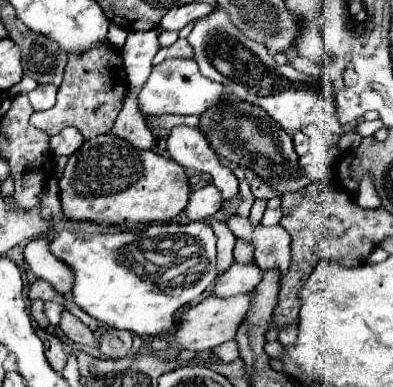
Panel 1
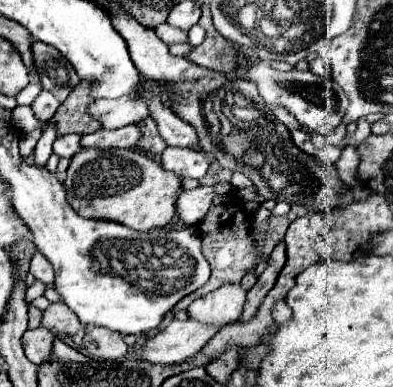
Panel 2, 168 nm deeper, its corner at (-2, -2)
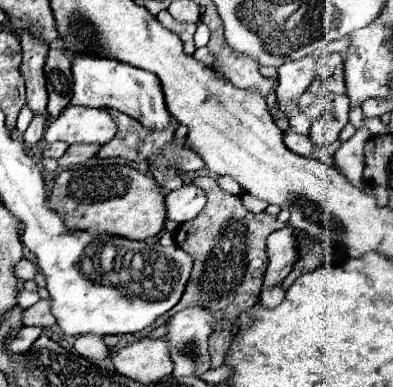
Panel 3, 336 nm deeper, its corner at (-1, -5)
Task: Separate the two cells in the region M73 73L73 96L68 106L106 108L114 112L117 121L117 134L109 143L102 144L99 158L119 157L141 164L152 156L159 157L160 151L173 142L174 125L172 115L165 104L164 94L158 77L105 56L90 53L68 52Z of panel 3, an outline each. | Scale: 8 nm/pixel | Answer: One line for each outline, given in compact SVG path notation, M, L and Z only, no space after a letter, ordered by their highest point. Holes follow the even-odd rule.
M68 52L73 73L73 96L68 106L85 106L106 108L126 113L151 131L163 131L174 125L172 115L165 104L164 94L158 77L105 56L90 55L90 53Z
M113 112L118 125L117 134L109 143L102 144L97 153L99 158L119 157L137 164L147 163L150 157L159 157L160 151L173 142L173 128L151 131L126 113Z

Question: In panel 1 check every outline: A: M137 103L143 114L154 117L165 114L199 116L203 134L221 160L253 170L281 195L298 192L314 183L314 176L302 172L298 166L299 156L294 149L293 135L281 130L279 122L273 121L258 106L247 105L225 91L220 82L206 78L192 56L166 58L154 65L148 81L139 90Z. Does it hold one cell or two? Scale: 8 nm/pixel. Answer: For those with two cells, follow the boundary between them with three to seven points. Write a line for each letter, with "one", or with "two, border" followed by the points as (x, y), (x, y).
A: two, border (228, 92), (218, 104), (204, 111), (199, 116)

